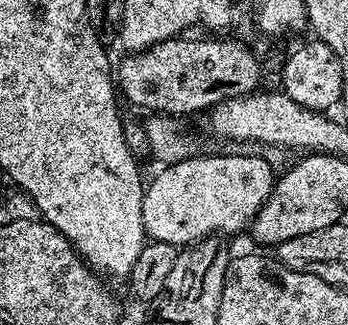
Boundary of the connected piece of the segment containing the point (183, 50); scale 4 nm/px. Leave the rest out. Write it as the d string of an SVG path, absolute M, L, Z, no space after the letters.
M180 36L178 38L170 38L156 46L150 46L147 50L131 52L126 55L127 59L117 66L117 86L123 94L135 106L140 106L143 110L153 110L149 112L158 112L163 116L182 116L181 114L195 114L198 110L204 112L210 111L219 102L224 102L230 98L242 98L248 94L256 93L260 89L259 86L259 62L255 59L255 54L247 46L242 46L239 42L214 42L213 39L207 38L204 42L190 42L190 37Z

